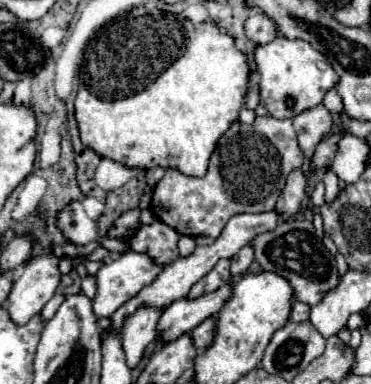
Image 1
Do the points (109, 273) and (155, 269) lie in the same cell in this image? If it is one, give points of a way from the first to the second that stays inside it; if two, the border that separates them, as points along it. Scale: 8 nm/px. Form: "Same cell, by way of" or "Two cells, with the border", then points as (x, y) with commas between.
Same cell, by way of (142, 276)

